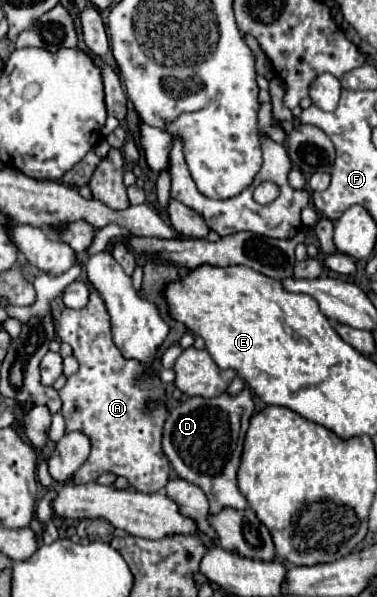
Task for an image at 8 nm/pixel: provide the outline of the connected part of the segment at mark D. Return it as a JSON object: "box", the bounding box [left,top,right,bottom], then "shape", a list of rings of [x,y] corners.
{"box":[163,387,255,513],"shape":[[[245,387],[237,395],[223,393],[213,399],[189,397],[167,413],[163,429],[163,451],[177,475],[203,489],[209,499],[211,513],[223,507],[245,509],[247,499],[237,487],[237,467],[241,463],[241,443],[247,423],[255,411],[251,389]]]}

